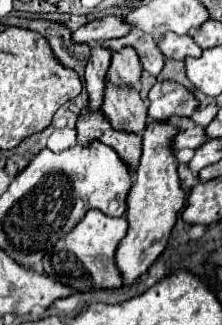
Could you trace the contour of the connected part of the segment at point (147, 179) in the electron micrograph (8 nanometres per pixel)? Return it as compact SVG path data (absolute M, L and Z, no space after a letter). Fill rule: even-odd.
M153 122L143 132L143 154L135 172L135 184L127 196L127 236L121 240L115 260L123 274L125 284L133 284L141 274L149 270L149 266L157 260L157 256L165 250L171 230L177 220L177 212L183 208L185 194L179 186L177 176L177 160L171 154L171 138L177 134L177 128L169 124Z

